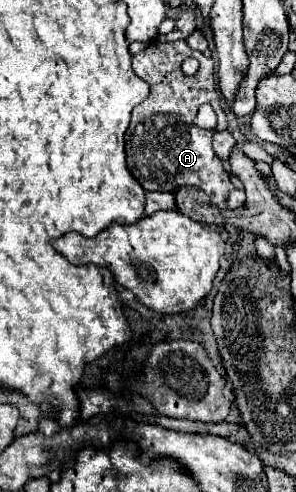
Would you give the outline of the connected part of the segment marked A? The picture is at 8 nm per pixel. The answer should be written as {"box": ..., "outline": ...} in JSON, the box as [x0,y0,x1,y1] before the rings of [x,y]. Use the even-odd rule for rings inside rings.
{"box":[125,41,245,209],"outline":[[[151,41],[141,53],[131,59],[133,71],[145,83],[149,83],[149,97],[133,109],[129,129],[125,133],[127,169],[145,191],[169,191],[179,187],[199,187],[211,197],[211,203],[219,209],[239,209],[245,203],[245,193],[239,191],[223,167],[223,159],[215,153],[211,137],[213,131],[195,125],[195,115],[201,103],[211,103],[217,109],[217,131],[227,129],[227,113],[221,107],[221,97],[215,87],[213,59],[193,51],[185,41],[163,43]],[[185,57],[195,57],[201,65],[193,77],[185,77],[181,63]]]}

